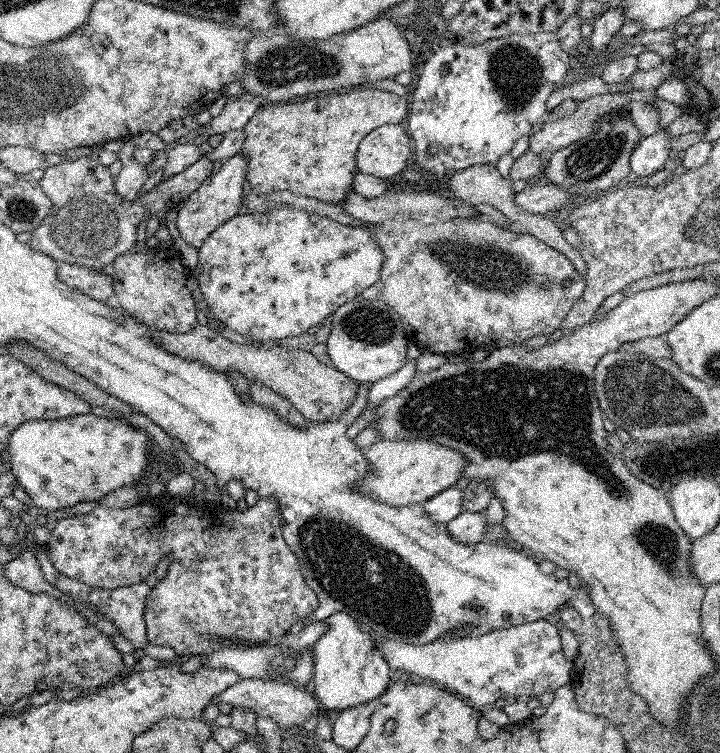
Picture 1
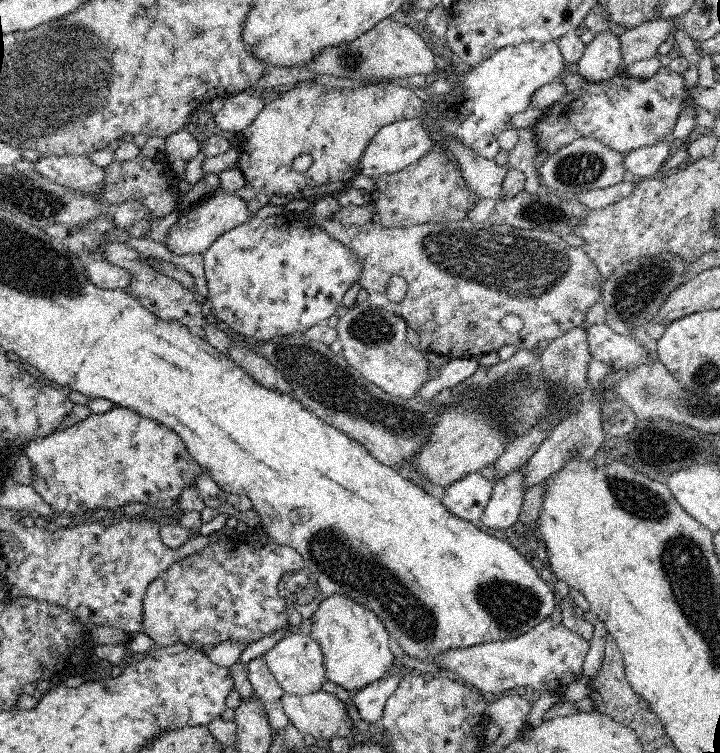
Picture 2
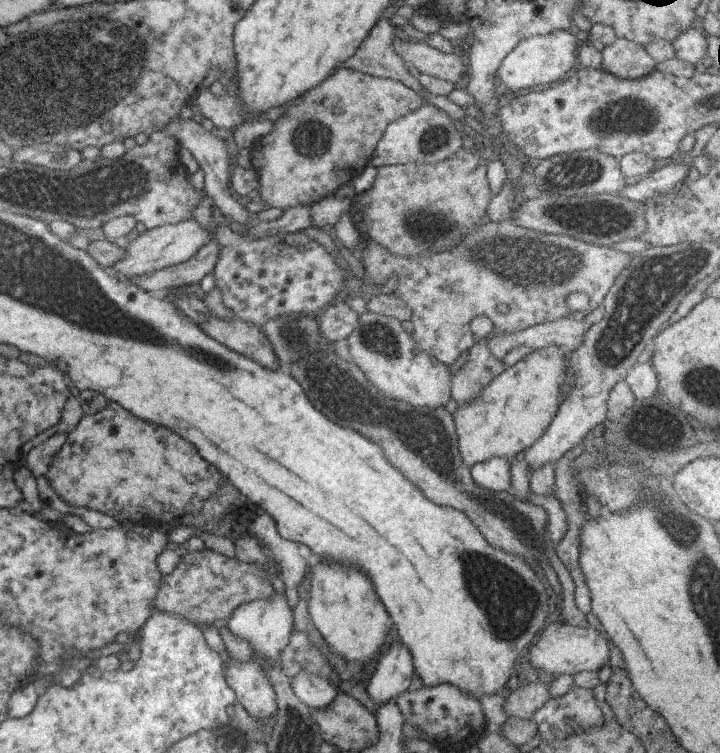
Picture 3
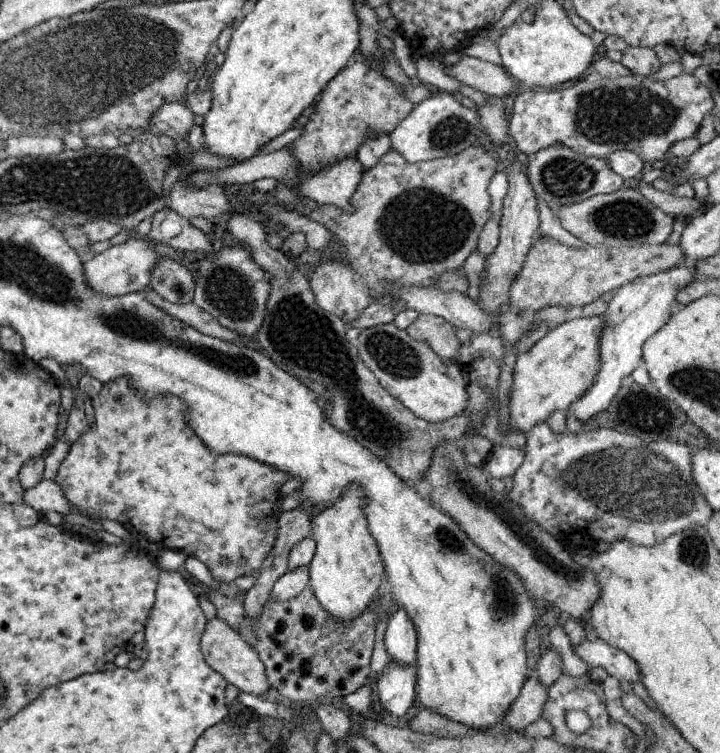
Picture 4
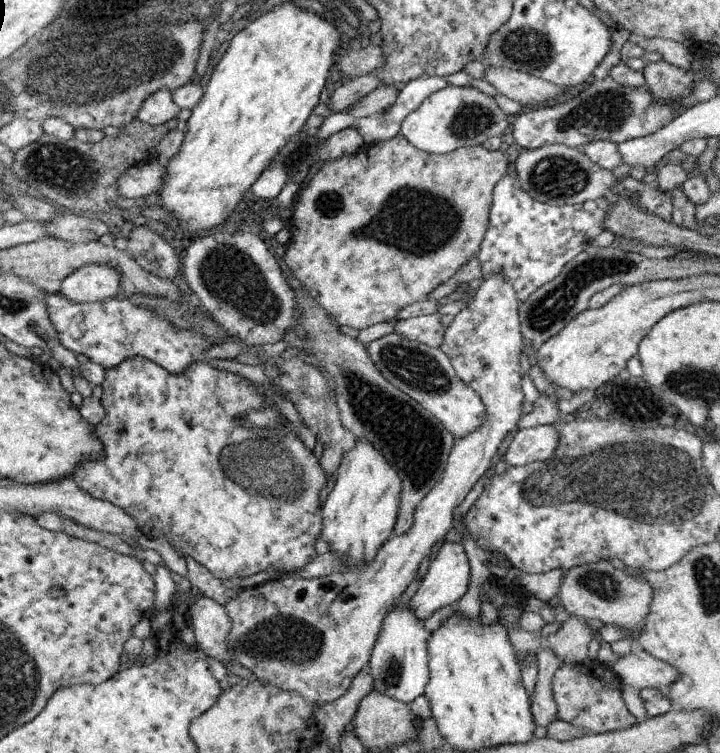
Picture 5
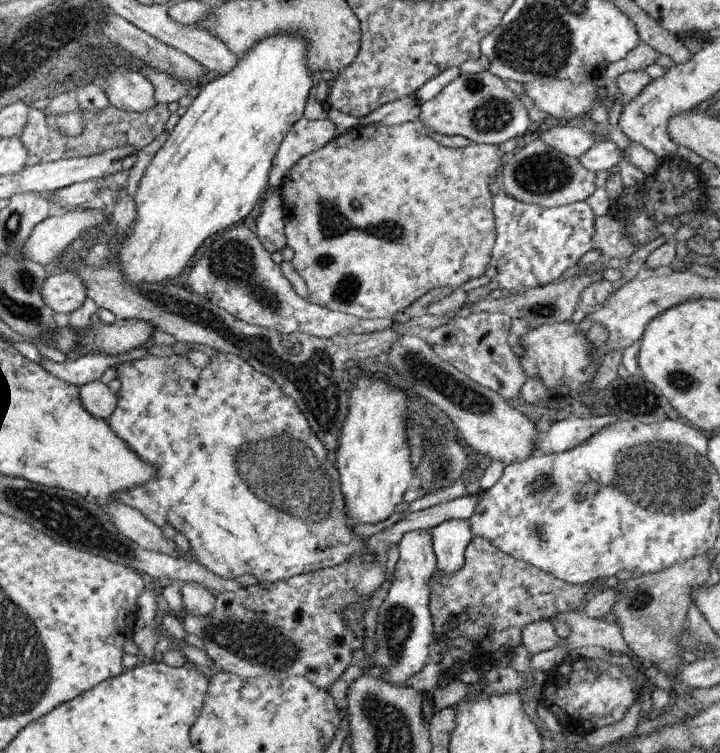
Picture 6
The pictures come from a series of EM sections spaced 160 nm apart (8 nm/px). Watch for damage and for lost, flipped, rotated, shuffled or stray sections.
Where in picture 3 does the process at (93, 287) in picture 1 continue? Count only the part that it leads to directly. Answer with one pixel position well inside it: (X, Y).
(189, 273)

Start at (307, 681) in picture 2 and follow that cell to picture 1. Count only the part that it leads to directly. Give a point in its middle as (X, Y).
(270, 661)

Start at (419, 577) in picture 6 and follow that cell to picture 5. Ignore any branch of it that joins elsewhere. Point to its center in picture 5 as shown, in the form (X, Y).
(399, 667)

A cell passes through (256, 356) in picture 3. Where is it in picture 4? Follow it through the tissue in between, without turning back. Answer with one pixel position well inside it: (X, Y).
(188, 314)

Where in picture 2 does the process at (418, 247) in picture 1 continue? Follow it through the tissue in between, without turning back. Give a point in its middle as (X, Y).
(462, 273)

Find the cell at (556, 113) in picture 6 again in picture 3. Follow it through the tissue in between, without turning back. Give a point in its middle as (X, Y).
(451, 67)

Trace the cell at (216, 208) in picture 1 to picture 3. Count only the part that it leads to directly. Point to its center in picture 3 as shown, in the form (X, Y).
(155, 249)

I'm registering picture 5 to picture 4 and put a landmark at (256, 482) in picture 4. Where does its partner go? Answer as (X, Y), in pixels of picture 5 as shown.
(256, 482)

